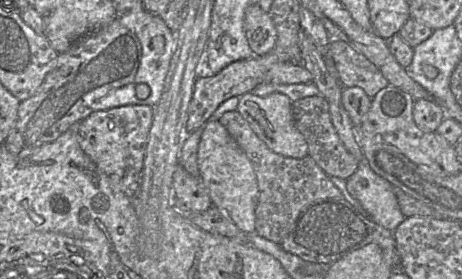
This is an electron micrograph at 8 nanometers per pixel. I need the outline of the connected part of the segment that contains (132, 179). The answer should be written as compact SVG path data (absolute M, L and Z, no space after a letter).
M125 105L98 110L78 124L81 149L121 191L134 193L138 188L153 124L154 108L149 105Z

